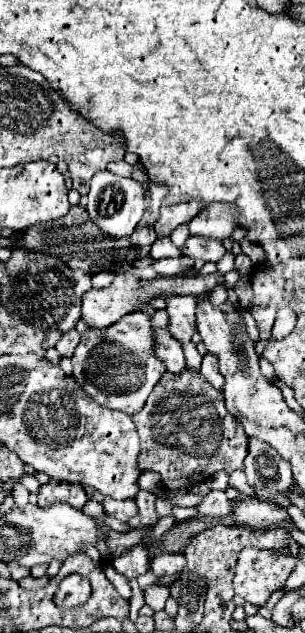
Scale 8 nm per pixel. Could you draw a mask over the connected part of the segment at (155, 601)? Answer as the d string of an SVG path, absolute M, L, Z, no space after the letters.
M154 583L154 585L148 585L144 589L144 599L146 599L146 605L150 605L154 611L160 611L164 609L164 603L166 599L170 597L170 591L166 585L160 585L160 583Z

